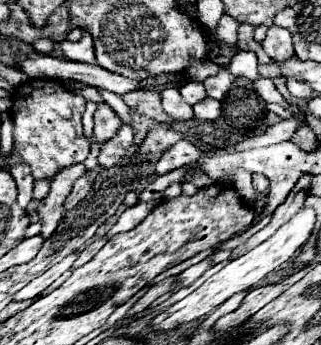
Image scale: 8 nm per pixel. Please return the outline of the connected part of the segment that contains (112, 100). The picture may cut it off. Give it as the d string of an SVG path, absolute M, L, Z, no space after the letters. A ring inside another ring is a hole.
M99 90L99 94L101 94L103 100L105 100L105 102L119 114L119 118L121 118L125 124L131 122L131 118L129 118L129 108L127 108L127 104L121 100L121 96L113 94L111 90Z

